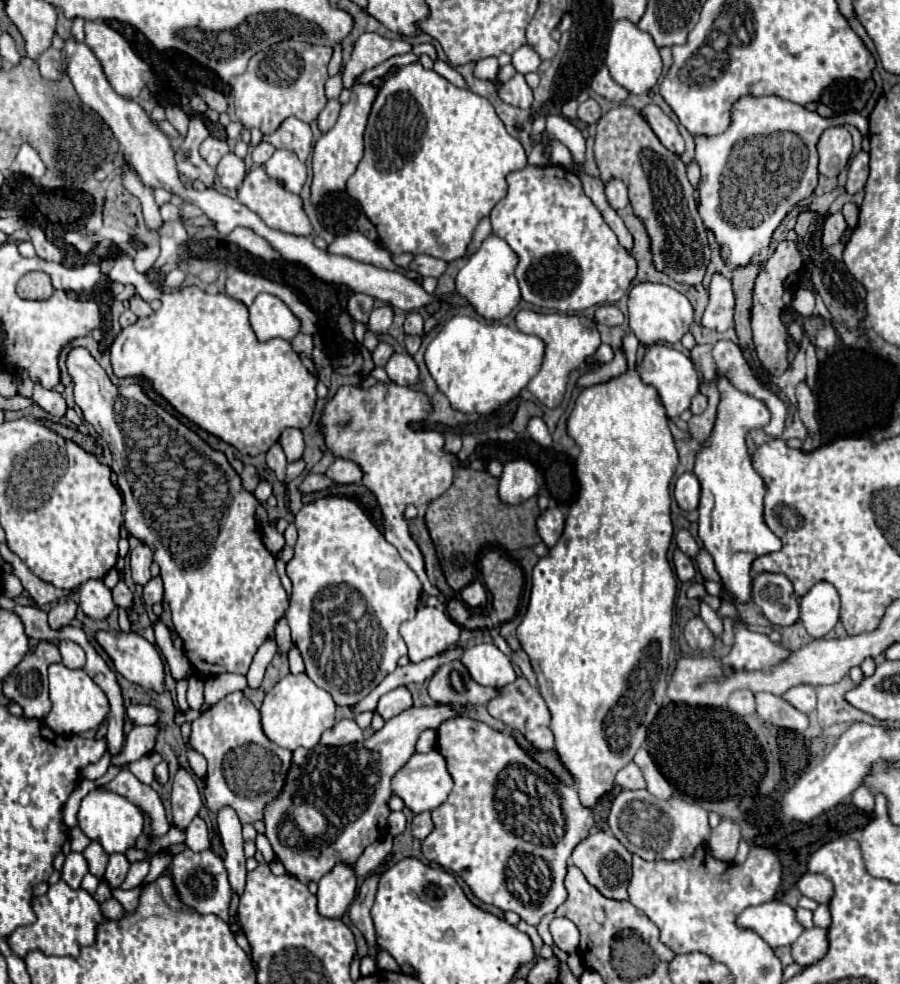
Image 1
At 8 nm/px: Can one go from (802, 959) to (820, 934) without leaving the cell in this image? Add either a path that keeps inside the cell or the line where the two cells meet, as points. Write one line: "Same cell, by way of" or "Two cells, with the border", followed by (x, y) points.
Same cell, by way of (804, 959)

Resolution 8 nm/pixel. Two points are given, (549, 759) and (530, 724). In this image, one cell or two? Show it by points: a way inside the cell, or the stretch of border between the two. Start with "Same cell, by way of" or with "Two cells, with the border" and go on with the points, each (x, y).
Two cells, with the border (511, 731), (516, 730), (520, 732), (536, 749), (547, 751), (554, 748)

